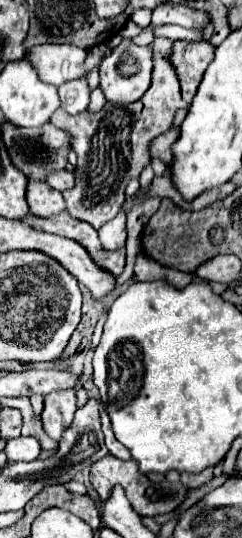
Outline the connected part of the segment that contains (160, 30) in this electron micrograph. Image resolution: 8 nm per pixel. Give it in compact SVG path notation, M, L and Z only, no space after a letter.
M149 25L148 27L150 27L153 30L155 37L165 37L172 39L173 41L176 40L198 41L203 38L202 32L186 29L178 25L164 25L156 28L152 28L151 25Z

